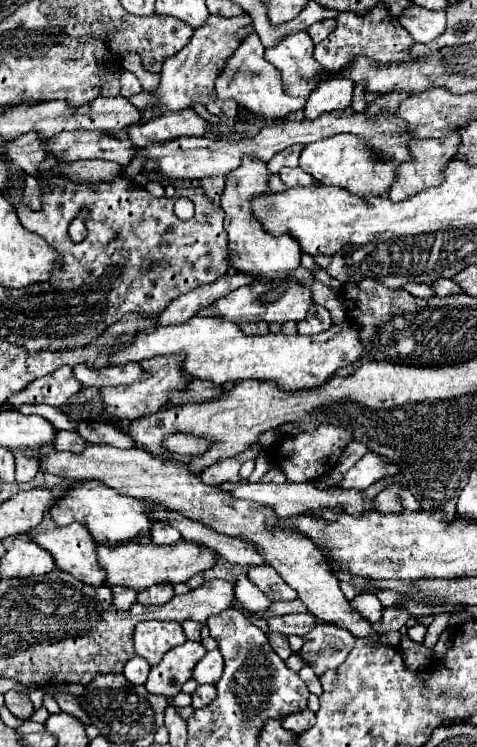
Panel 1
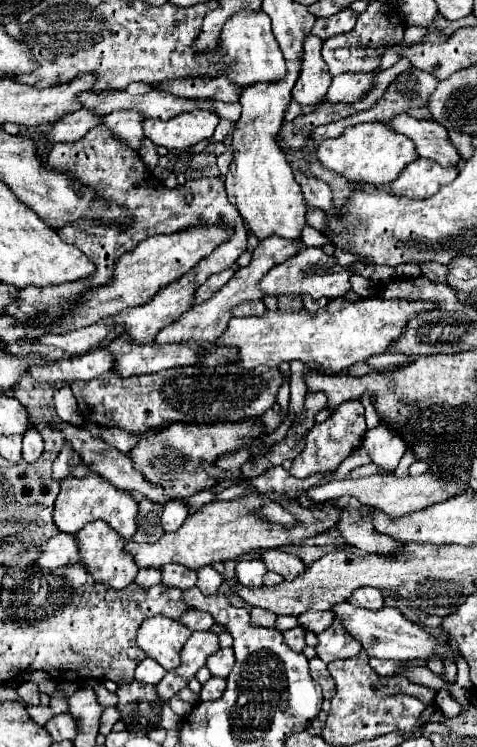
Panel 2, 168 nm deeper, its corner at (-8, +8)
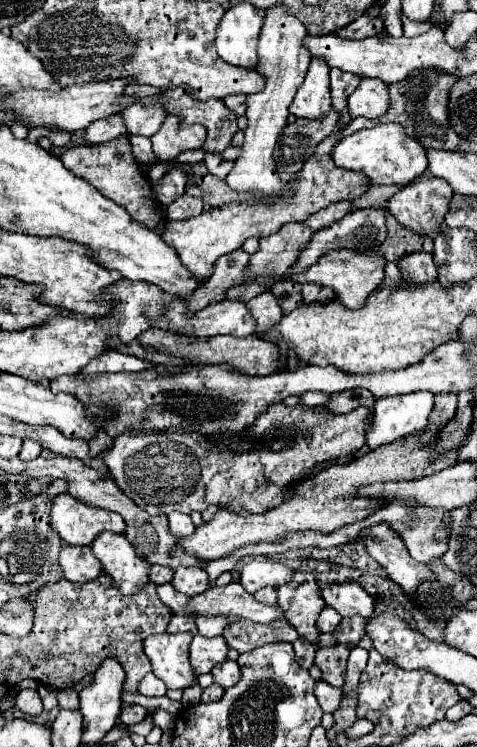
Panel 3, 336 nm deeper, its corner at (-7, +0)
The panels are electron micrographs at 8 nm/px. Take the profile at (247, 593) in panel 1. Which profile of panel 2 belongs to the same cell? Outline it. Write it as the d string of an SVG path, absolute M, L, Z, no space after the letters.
M247 560L247 562L237 562L237 580L239 584L247 586L247 588L261 588L263 582L263 574L267 572L265 564L261 560Z

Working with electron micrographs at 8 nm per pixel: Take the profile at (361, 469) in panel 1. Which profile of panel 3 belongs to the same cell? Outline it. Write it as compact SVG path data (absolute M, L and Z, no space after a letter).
M412 392L400 396L380 398L374 404L374 426L368 432L368 448L374 450L382 444L410 436L426 428L428 414L434 404L432 392Z

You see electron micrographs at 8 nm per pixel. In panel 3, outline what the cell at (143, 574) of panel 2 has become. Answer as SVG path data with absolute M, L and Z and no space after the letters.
M152 566L150 568L150 582L154 584L166 584L174 576L174 570L168 566Z

